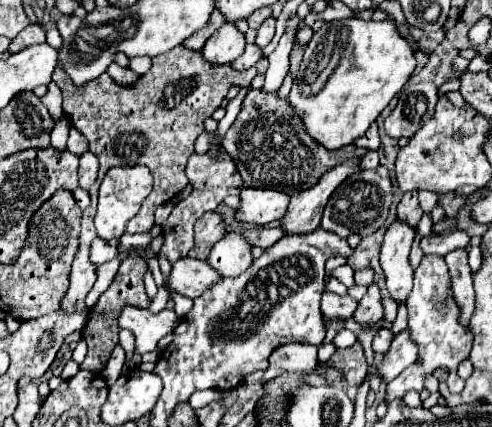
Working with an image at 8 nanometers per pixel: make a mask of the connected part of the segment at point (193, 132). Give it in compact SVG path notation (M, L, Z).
M183 45L175 47L169 53L153 57L151 69L141 75L141 79L135 85L117 85L111 81L107 73L99 75L99 79L93 79L91 83L85 83L83 87L75 87L71 79L67 79L67 73L63 67L57 67L53 73L53 81L63 91L63 111L71 117L71 123L75 129L79 129L87 141L89 149L99 157L99 177L95 185L89 189L91 193L91 205L83 211L81 221L81 237L79 237L79 249L73 261L71 269L71 287L61 303L63 309L73 311L85 309L85 295L91 291L95 283L95 271L97 265L89 259L91 253L91 241L97 239L97 231L93 225L93 215L97 207L97 193L99 183L105 177L105 173L115 165L145 165L153 173L155 185L149 197L143 201L143 207L127 223L127 233L141 233L153 227L153 211L157 205L163 205L177 197L183 187L189 183L185 175L185 163L189 155L193 153L195 139L203 133L203 119L209 117L227 95L227 89L231 85L247 87L255 75L263 75L267 71L267 57L263 57L259 63L255 63L249 69L237 71L231 65L215 67L215 63L203 61L201 51L191 51Z

